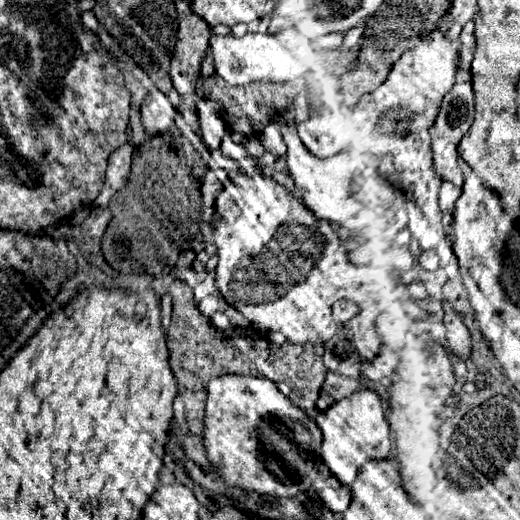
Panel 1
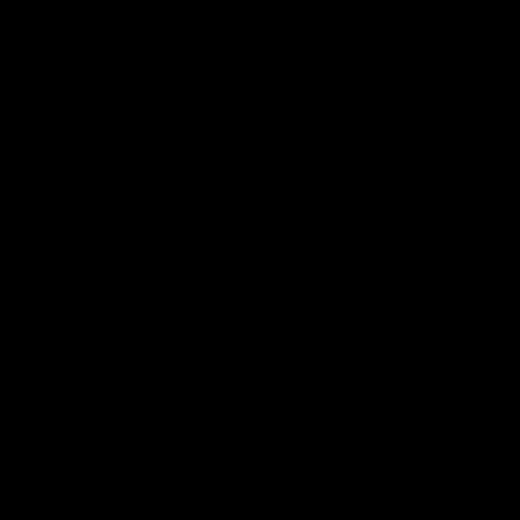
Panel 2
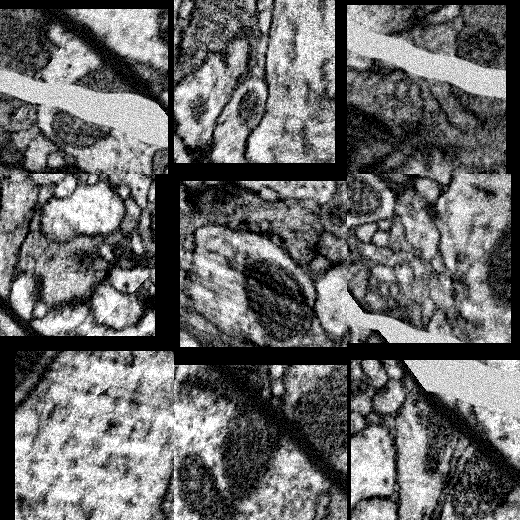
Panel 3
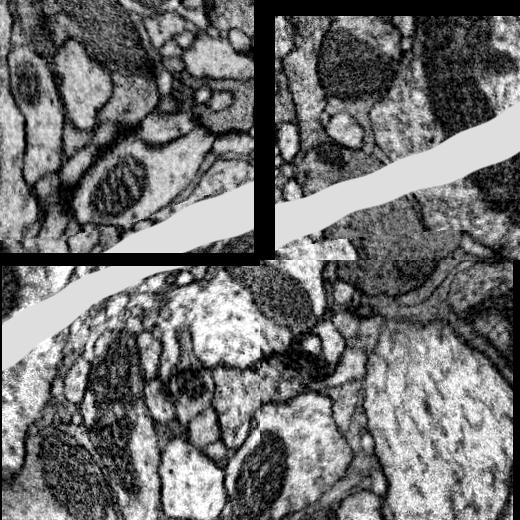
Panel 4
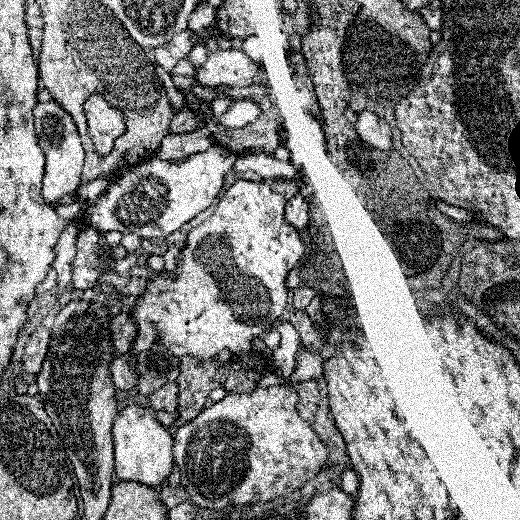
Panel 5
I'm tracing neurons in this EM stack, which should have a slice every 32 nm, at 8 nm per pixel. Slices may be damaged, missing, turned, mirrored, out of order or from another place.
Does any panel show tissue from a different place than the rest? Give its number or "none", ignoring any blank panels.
none

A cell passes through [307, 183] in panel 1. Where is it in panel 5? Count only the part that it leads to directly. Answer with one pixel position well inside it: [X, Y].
[156, 197]

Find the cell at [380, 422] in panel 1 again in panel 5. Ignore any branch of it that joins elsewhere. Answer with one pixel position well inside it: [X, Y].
[144, 451]

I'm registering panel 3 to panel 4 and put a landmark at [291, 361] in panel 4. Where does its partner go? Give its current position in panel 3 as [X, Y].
[230, 195]

